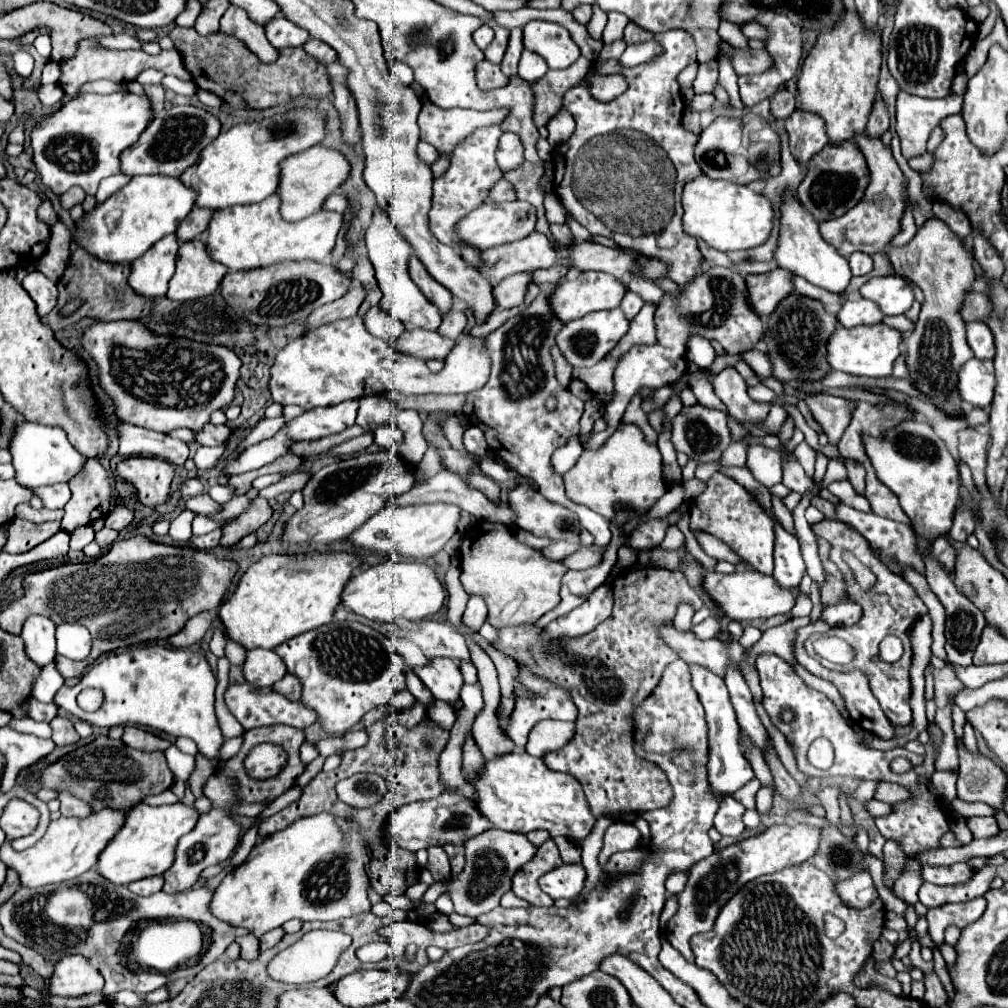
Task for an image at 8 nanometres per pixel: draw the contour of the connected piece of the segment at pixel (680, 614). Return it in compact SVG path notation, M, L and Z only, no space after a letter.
M679 603L677 605L677 611L675 611L675 619L673 619L675 627L679 631L691 629L691 617L693 617L693 613L695 613L695 609L689 603Z

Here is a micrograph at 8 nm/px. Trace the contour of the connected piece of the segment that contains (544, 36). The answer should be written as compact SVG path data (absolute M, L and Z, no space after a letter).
M529 21L523 29L525 49L541 55L549 69L567 69L581 55L565 27L549 21Z

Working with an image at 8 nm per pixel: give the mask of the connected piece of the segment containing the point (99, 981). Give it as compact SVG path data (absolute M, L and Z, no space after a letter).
M83 955L63 957L55 965L55 973L49 983L49 993L61 997L81 997L87 993L99 993L103 989L103 977Z

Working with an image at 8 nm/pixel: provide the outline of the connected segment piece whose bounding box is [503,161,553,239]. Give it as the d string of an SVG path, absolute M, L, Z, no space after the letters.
M523 163L519 169L515 171L509 171L503 175L503 179L511 181L517 189L517 197L521 201L527 201L531 205L537 207L537 215L539 215L539 221L537 221L537 231L541 233L547 233L551 239L553 235L549 233L549 227L547 227L547 221L545 221L545 209L543 209L543 191L539 191L539 177L543 177L543 165L541 163Z

